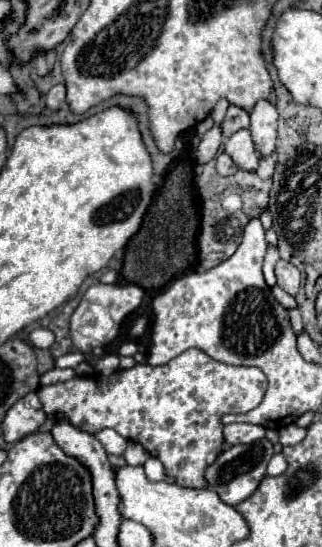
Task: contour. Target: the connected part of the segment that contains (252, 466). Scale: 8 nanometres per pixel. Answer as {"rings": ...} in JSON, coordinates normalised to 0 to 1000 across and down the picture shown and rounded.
{"rings":[[[814,801],[814,804],[764,812],[764,815],[714,815],[708,823],[696,819],[677,830],[677,837],[634,863],[646,896],[665,896],[683,907],[683,914],[708,925],[733,925],[733,921],[758,918],[770,907],[783,907],[783,899],[801,892],[807,878],[826,870],[826,852],[832,852],[832,841],[845,837],[845,830],[851,830],[851,819],[832,801]]]}

